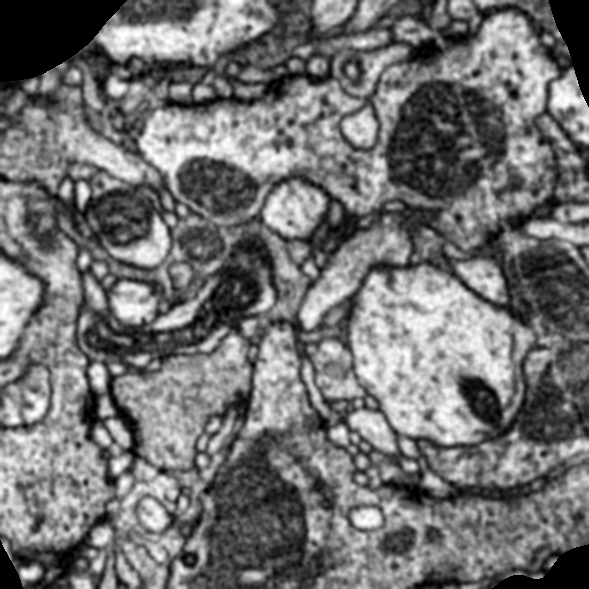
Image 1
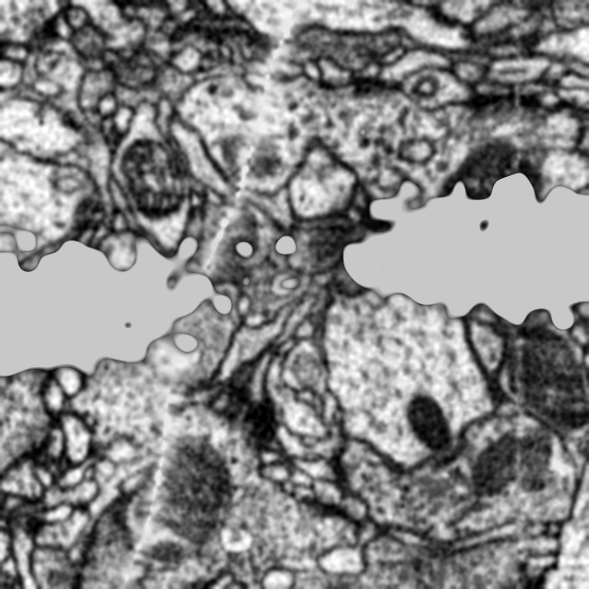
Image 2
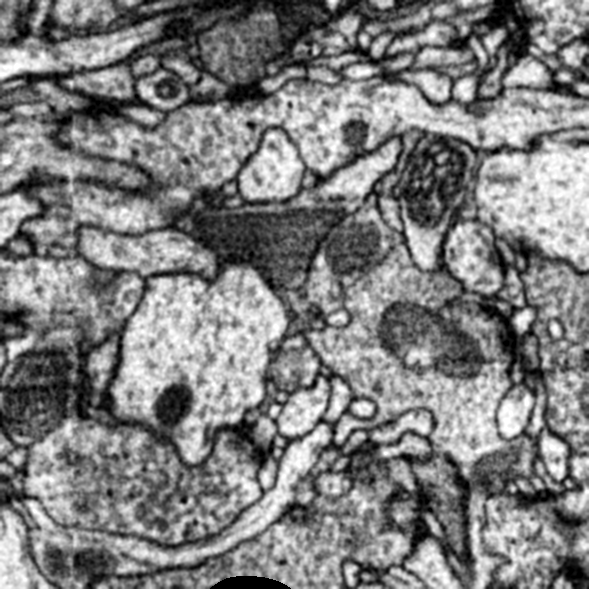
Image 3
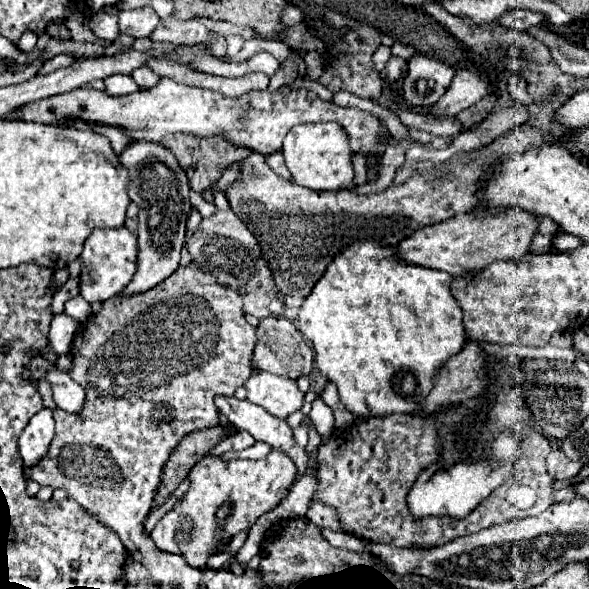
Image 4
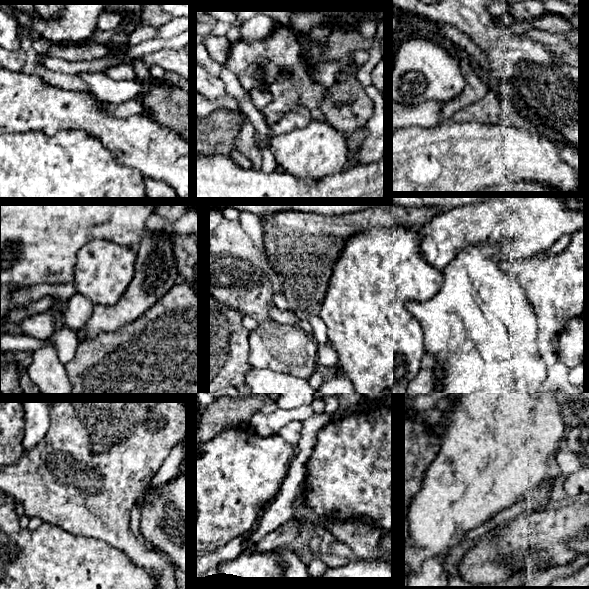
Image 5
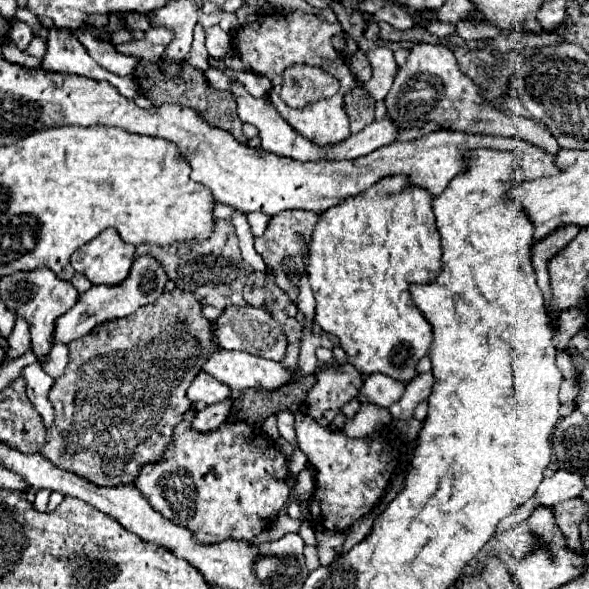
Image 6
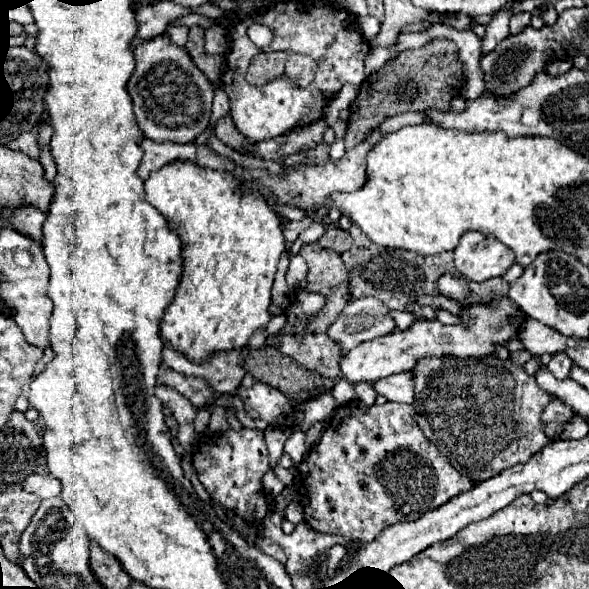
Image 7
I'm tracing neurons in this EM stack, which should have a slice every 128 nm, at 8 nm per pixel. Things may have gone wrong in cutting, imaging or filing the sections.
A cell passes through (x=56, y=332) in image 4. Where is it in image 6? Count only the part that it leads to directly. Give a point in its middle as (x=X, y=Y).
(x=55, y=366)

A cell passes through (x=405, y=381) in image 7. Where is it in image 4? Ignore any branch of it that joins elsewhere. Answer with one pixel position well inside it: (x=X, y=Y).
(x=276, y=433)

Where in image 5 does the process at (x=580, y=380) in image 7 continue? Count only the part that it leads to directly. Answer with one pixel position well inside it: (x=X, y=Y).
(x=41, y=327)

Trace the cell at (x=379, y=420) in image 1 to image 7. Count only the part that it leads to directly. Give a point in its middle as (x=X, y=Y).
(x=483, y=326)

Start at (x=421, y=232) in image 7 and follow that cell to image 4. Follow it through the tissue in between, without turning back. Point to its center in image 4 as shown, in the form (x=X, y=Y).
(x=34, y=196)

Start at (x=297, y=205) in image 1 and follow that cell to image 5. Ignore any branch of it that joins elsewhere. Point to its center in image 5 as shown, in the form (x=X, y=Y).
(x=314, y=153)

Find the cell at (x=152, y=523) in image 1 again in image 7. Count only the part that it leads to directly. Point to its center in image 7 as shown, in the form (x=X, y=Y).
(x=556, y=290)

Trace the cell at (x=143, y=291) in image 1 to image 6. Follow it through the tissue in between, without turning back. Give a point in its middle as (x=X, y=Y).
(x=106, y=260)

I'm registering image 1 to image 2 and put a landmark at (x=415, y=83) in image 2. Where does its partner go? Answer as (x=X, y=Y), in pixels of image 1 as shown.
(x=338, y=62)

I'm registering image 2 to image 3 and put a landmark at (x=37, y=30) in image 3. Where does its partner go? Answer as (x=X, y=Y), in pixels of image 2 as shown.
(x=553, y=23)

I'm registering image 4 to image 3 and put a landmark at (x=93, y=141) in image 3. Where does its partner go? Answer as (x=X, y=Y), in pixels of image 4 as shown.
(x=495, y=141)

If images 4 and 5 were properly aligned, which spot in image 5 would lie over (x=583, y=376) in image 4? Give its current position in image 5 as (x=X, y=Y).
(x=577, y=378)

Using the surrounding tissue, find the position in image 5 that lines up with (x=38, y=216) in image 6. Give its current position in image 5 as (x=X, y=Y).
(x=38, y=226)

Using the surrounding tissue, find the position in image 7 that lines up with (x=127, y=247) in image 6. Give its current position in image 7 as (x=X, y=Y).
(x=461, y=247)

